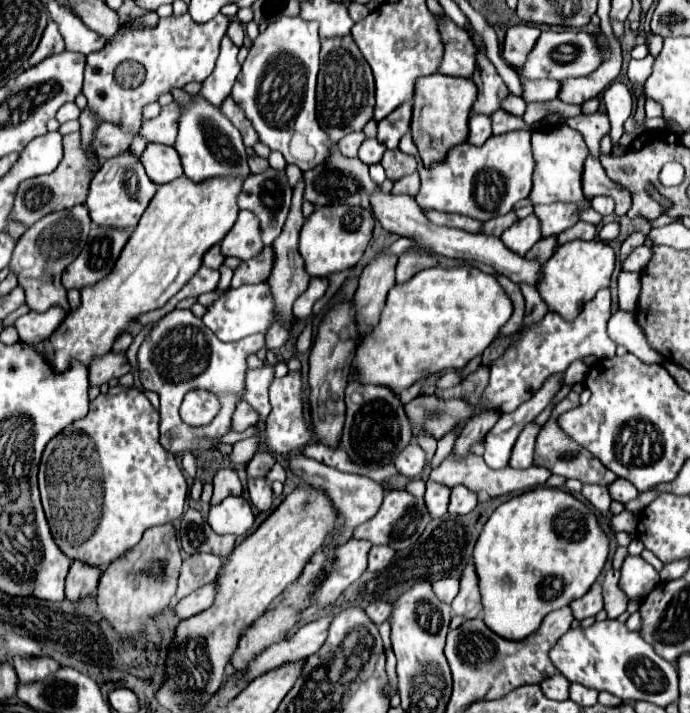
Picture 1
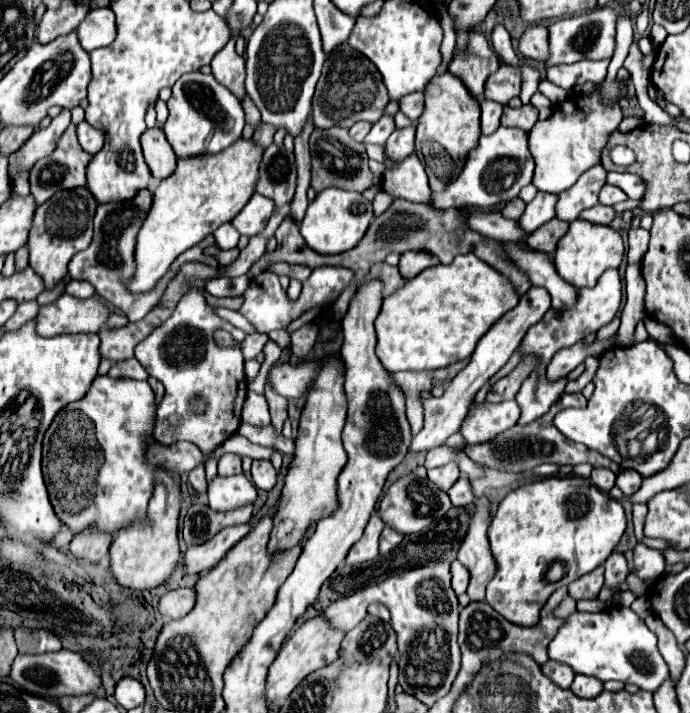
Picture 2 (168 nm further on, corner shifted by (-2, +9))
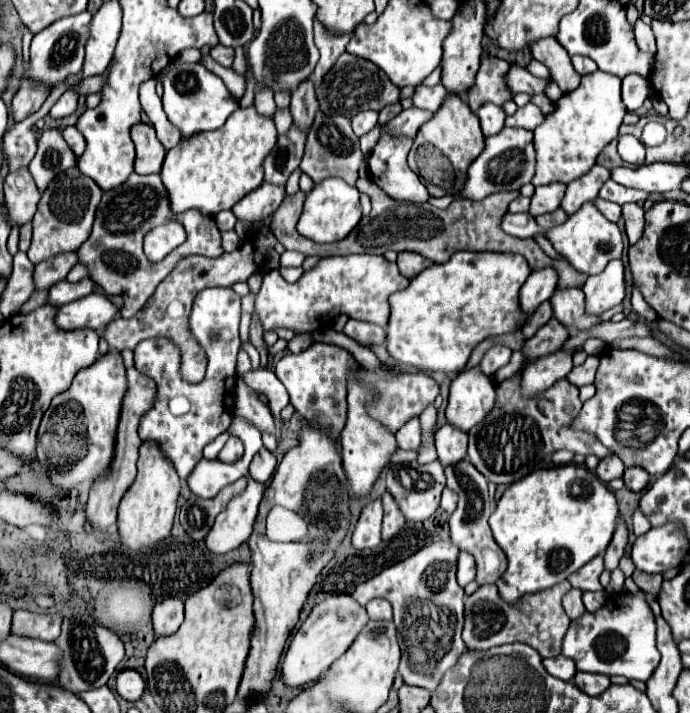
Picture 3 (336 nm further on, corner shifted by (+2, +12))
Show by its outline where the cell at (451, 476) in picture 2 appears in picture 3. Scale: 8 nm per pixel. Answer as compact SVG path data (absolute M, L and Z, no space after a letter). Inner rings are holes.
M444 424L436 432L436 448L438 448L438 460L442 466L456 464L466 456L468 446L468 434L452 424Z

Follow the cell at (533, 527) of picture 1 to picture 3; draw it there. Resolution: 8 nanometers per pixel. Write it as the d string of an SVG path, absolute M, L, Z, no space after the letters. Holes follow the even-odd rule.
M566 464L534 470L510 484L490 516L494 540L508 558L508 570L496 582L500 596L506 602L516 602L524 594L534 594L566 580L606 550L616 518L618 504L614 494L584 466Z

